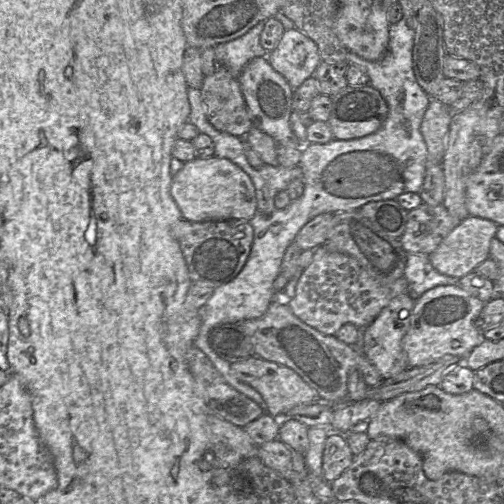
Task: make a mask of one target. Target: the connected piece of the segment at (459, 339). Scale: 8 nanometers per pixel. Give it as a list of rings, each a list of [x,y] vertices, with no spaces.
[[[458,285],[437,286],[426,291],[414,305],[410,327],[402,339],[409,367],[426,366],[451,355],[461,361],[483,340],[483,332],[475,327],[475,320],[485,303]]]

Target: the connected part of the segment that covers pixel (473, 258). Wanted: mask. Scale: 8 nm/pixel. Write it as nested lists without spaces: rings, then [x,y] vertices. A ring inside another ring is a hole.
[[[468,216],[429,255],[432,266],[441,274],[457,279],[464,277],[490,257],[491,240],[496,237],[498,227],[491,220]]]

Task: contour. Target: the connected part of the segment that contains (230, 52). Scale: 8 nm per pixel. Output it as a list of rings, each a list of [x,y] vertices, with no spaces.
[[[262,20],[244,35],[214,47],[215,57],[233,78],[238,79],[242,69],[255,57],[266,57],[269,53],[260,45],[260,34],[266,24]]]

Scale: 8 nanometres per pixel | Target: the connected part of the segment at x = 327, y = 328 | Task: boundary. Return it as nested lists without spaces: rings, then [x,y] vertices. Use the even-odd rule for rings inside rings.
[[[318,246],[314,250],[311,264],[298,280],[295,296],[285,301],[301,321],[324,335],[334,336],[347,323],[365,329],[393,298],[405,293],[409,294],[405,277],[382,285],[356,259],[329,251],[325,246]]]

